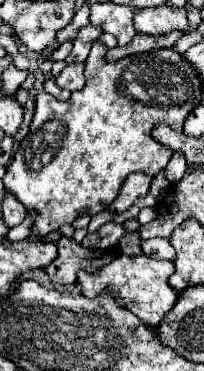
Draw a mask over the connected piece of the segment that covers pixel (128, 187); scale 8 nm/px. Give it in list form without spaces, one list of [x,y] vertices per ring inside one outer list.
[[[143,172],[129,174],[127,180],[123,182],[123,188],[119,190],[119,196],[111,202],[109,210],[115,212],[115,214],[125,212],[137,198],[143,198],[143,196],[149,192],[151,180],[153,180],[153,178],[147,176],[147,174],[143,174]]]

